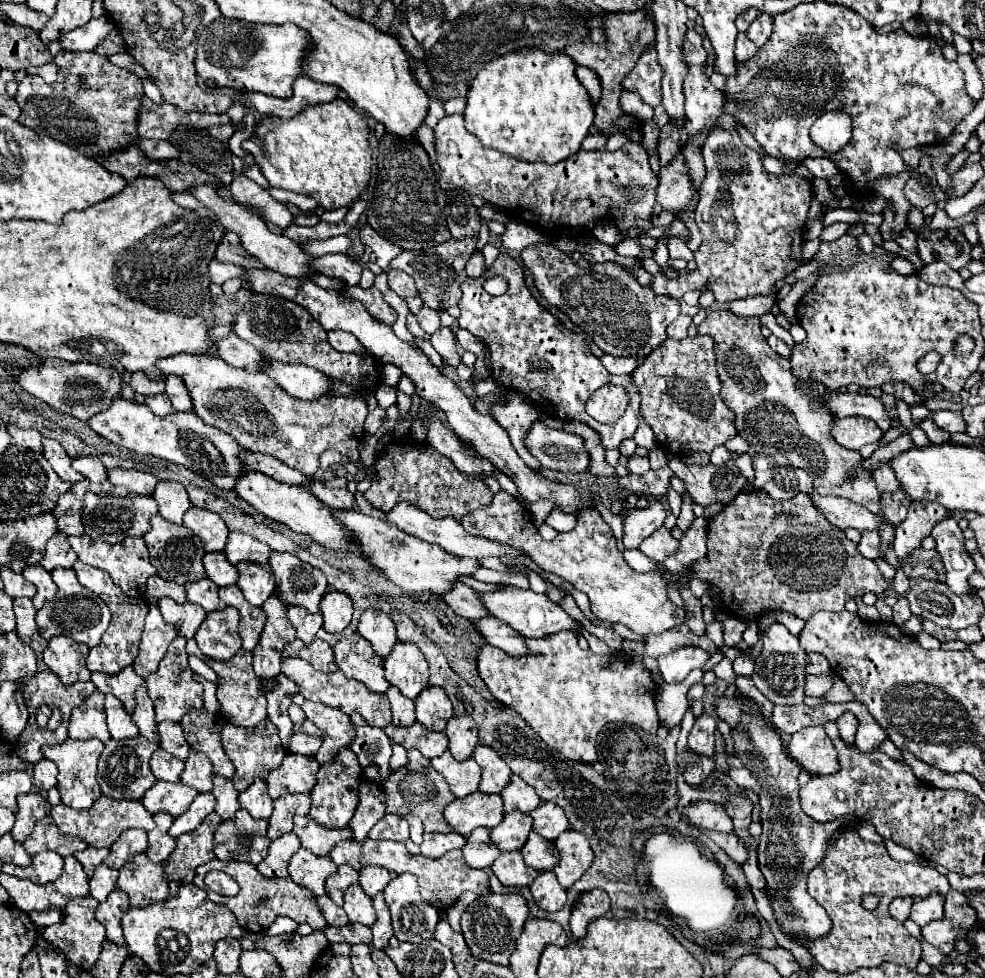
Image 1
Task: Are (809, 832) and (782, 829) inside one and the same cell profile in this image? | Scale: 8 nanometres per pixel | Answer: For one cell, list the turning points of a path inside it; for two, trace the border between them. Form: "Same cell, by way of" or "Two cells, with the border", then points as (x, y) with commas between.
Same cell, by way of (796, 828)

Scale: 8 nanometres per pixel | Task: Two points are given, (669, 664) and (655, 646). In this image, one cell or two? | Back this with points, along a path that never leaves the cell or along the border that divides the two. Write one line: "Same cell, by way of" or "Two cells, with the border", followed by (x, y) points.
Two cells, with the border (657, 658), (683, 646), (696, 646), (706, 651), (706, 653), (710, 653), (710, 655)

